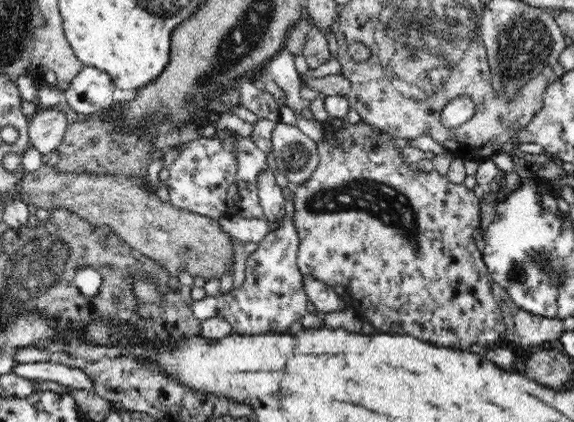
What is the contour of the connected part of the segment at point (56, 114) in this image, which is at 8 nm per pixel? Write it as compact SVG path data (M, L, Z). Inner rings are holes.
M46 108L39 110L29 120L27 134L31 145L43 154L51 154L58 150L69 126L67 110Z

